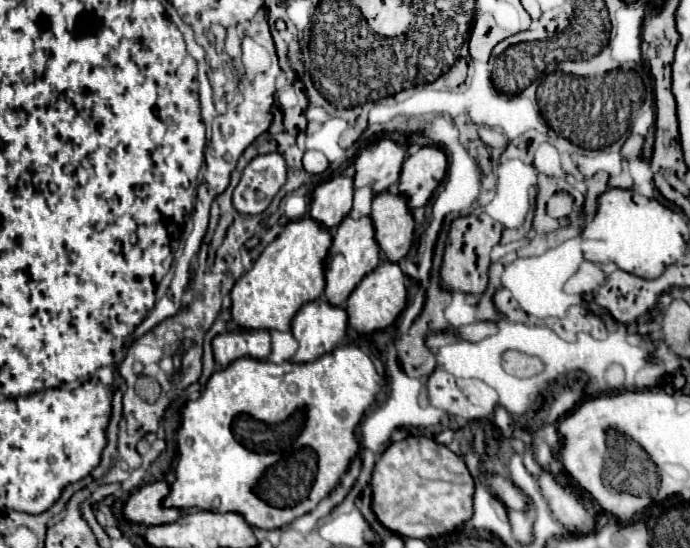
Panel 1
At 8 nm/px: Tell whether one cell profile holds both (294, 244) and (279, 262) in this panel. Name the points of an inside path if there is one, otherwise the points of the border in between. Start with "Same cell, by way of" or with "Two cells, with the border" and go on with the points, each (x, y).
Same cell, by way of (285, 252)

